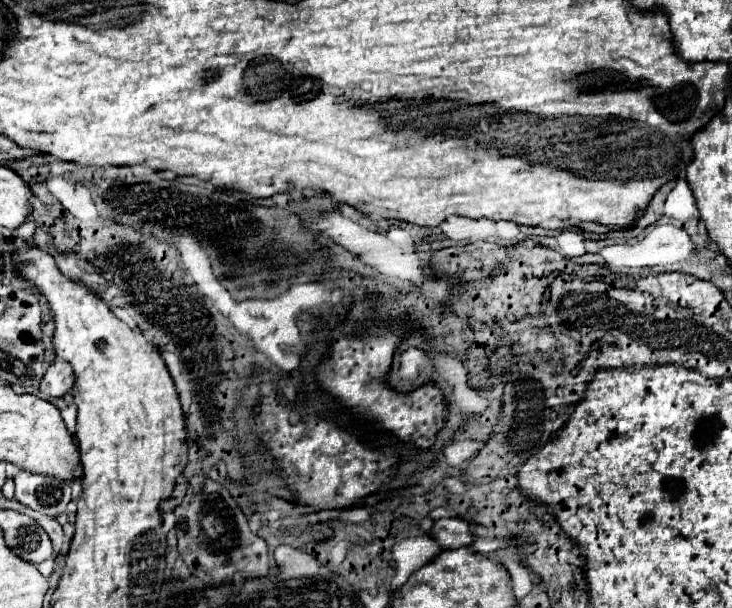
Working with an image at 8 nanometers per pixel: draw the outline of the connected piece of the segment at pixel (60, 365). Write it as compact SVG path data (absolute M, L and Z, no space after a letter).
M63 360L61 362L53 362L47 368L39 390L41 390L41 394L45 394L49 398L57 398L57 396L63 396L63 394L71 392L73 380L75 380L75 376L73 376L71 364L63 362Z

